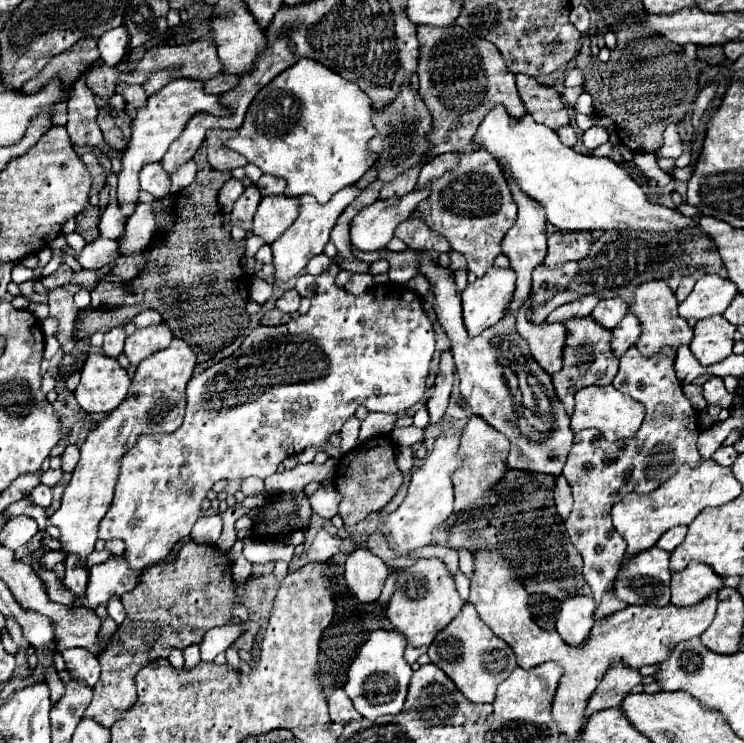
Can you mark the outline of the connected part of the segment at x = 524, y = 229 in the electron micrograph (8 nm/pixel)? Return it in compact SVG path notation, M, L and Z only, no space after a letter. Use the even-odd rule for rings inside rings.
M505 177L505 179L509 181L509 189L511 189L513 201L517 205L517 221L507 231L501 247L503 247L503 253L511 261L511 267L517 273L517 287L515 287L515 295L513 295L513 301L509 303L507 313L517 313L531 293L531 273L533 273L533 269L537 265L541 265L545 255L547 255L547 235L545 235L547 233L547 219L545 219L545 213L543 213L543 205L539 205L537 201L531 201L531 197L525 197L525 193L515 185L515 181L511 181L511 177Z

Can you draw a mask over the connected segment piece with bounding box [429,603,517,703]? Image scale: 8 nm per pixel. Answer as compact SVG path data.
M467 603L459 617L455 617L431 643L429 647L431 663L441 667L449 679L457 685L465 699L471 703L493 703L497 685L511 675L511 669L517 667L513 649L499 639L477 615L475 607Z

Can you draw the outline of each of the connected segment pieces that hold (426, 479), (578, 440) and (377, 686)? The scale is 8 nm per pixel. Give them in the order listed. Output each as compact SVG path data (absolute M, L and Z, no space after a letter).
M449 429L437 437L435 449L431 451L431 455L425 459L425 463L419 469L413 471L405 501L399 505L397 511L393 511L387 517L387 521L383 525L379 525L379 521L377 521L379 513L373 513L369 517L371 519L369 521L369 533L373 533L375 529L381 529L389 541L389 547L397 555L407 555L407 553L411 553L423 545L431 545L433 543L433 531L441 523L445 523L449 519L449 515L453 513L451 473L455 473L455 469L459 469L459 465L463 463L463 459L457 455L461 431L463 429Z
M631 347L619 361L619 373L613 385L645 405L645 421L635 437L609 443L599 431L587 429L575 433L573 449L563 467L563 477L573 489L573 511L565 523L567 533L575 549L581 553L585 567L583 575L599 603L603 593L611 587L621 559L625 555L625 541L613 529L611 507L627 493L651 493L671 473L679 471L679 465L699 465L701 455L697 451L697 411L681 391L681 381L675 377L675 351L663 349L655 357L643 357L639 349Z
M373 631L371 637L363 643L357 657L351 663L345 693L351 697L355 709L369 721L375 721L381 715L395 715L403 709L407 687L413 675L411 665L403 659L407 639L399 631Z

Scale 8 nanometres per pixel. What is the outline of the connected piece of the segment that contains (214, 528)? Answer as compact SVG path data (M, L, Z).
M203 515L191 531L191 539L195 543L217 543L223 529L223 521L219 515Z

